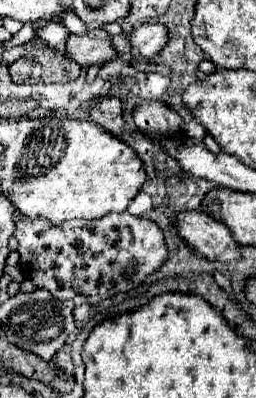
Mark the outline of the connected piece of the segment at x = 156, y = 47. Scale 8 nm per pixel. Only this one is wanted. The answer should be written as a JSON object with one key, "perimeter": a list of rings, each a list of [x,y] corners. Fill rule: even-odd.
{"perimeter":[[[143,23],[131,31],[133,51],[141,57],[157,55],[165,49],[169,41],[169,31],[161,23]]]}

